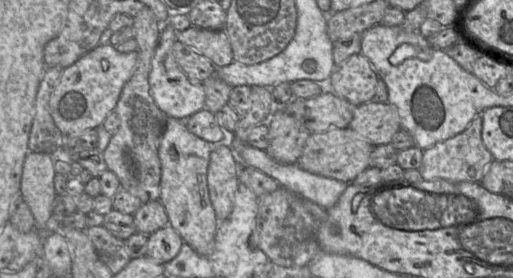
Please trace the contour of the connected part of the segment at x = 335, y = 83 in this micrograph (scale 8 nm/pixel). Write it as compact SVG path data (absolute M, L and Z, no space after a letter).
M359 53L335 67L325 89L330 89L352 105L359 106L373 100L378 79L370 61Z

